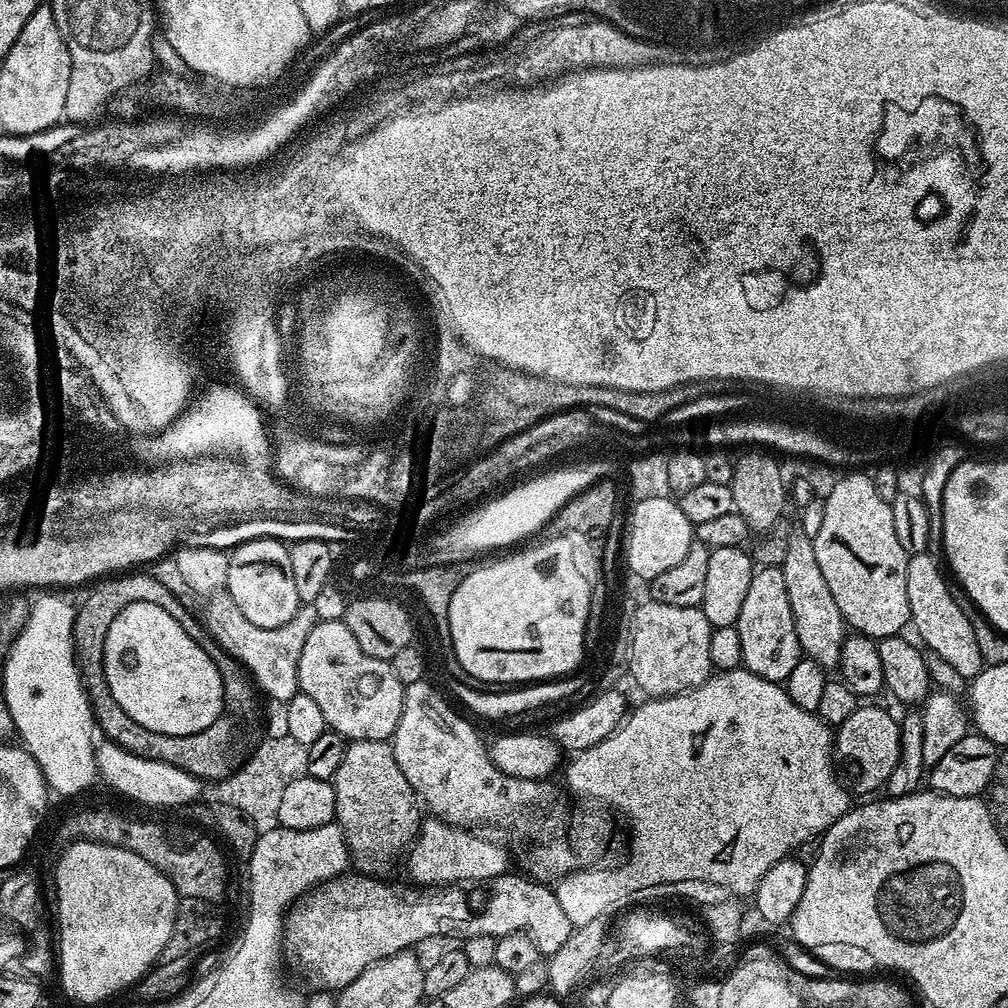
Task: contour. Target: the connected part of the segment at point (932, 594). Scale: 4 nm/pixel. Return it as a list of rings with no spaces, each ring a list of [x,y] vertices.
[[[926,551],[917,552],[908,557],[908,565],[906,566],[906,598],[910,598],[911,627],[913,629],[916,627],[916,632],[920,635],[921,640],[919,640],[919,643],[927,651],[941,655],[949,666],[954,666],[954,670],[958,670],[958,674],[962,674],[966,678],[977,676],[986,665],[982,658],[982,650],[978,650],[978,638],[974,638],[974,626],[970,626],[966,614],[962,614],[958,602],[954,602],[952,597],[953,585],[951,583],[948,584],[943,570],[940,569],[939,562],[932,555],[931,551]]]

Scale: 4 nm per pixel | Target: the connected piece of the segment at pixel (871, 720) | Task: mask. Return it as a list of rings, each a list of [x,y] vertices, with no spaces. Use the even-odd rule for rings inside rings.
[[[868,702],[858,706],[846,722],[842,722],[834,732],[834,756],[844,763],[843,775],[852,779],[851,787],[860,792],[872,792],[875,788],[883,789],[890,778],[890,770],[898,766],[900,753],[900,726],[897,717],[891,716],[884,708],[875,708],[875,703]]]

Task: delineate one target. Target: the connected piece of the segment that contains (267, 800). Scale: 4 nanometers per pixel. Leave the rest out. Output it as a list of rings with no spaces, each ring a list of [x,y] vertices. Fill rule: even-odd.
[[[288,735],[281,738],[263,737],[236,772],[227,778],[215,781],[209,787],[204,798],[207,800],[206,804],[232,805],[251,818],[257,835],[269,833],[270,830],[279,827],[276,812],[286,786],[294,778],[307,775],[307,750],[307,745],[295,741]]]

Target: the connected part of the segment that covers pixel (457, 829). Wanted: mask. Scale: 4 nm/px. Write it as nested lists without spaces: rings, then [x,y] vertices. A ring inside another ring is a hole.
[[[428,818],[421,823],[417,833],[416,839],[412,841],[410,847],[407,849],[406,857],[408,856],[408,872],[413,876],[415,883],[420,886],[452,886],[457,882],[464,882],[460,880],[470,880],[468,882],[491,882],[498,876],[504,875],[505,872],[509,871],[510,864],[508,864],[508,856],[495,844],[492,840],[487,840],[484,836],[475,836],[475,831],[469,830],[464,826],[457,826],[455,824],[447,824],[445,820],[437,820],[435,818]]]

